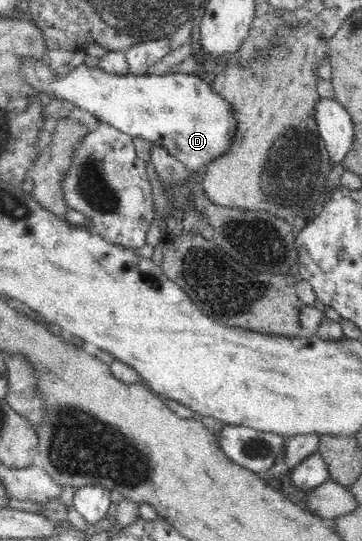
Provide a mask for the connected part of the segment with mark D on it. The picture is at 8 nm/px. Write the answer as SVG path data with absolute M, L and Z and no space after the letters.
M34 58L20 59L20 63L22 63L20 73L24 81L39 93L48 93L48 95L51 93L56 99L70 101L82 111L91 113L101 122L110 124L133 138L141 137L150 144L160 144L175 159L184 163L191 173L198 171L204 173L205 167L228 151L232 145L238 121L232 117L229 103L210 88L202 77L176 72L162 76L156 76L153 73L116 75L104 71L99 65L90 67L84 63L72 69L67 75L58 77L52 73L48 58L46 62Z

